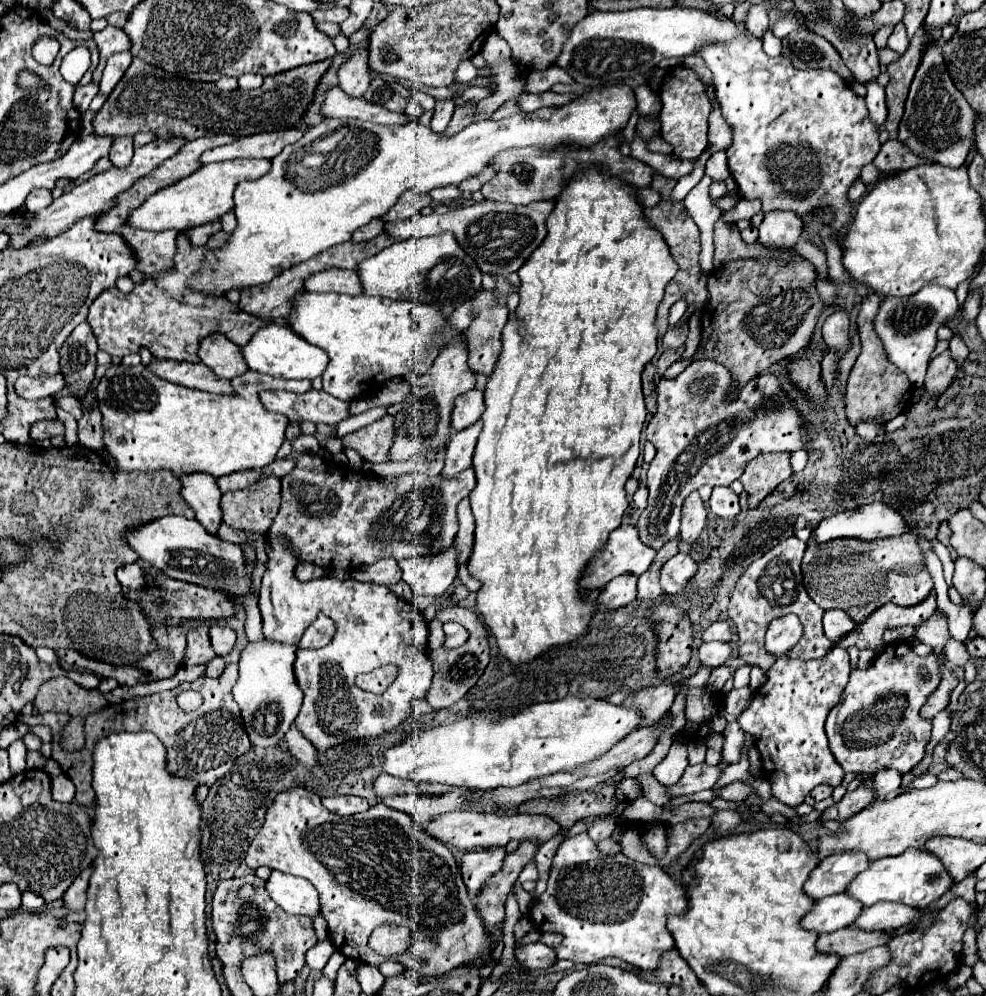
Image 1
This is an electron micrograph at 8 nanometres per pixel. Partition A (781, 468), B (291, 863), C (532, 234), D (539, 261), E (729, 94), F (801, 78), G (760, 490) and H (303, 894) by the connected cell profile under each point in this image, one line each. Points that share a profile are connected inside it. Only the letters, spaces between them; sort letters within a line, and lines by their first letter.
A G
B
C
D
E F
H

